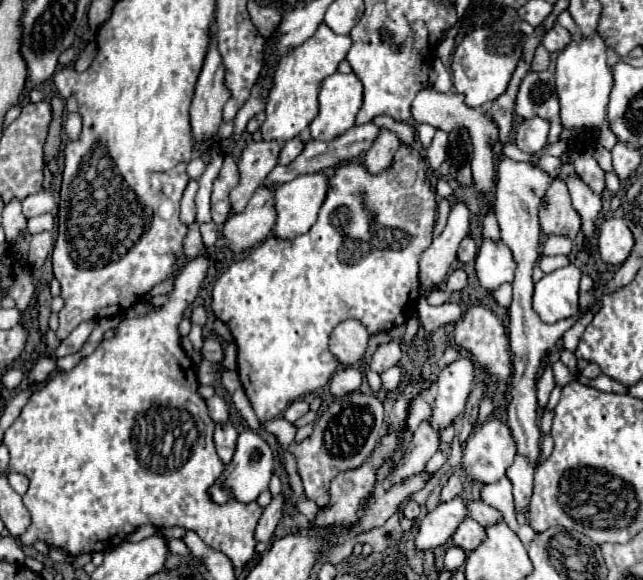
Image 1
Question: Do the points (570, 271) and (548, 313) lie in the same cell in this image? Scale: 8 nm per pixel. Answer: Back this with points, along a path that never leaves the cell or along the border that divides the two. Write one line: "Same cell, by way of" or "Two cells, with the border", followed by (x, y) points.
Same cell, by way of (542, 297), (547, 313)

